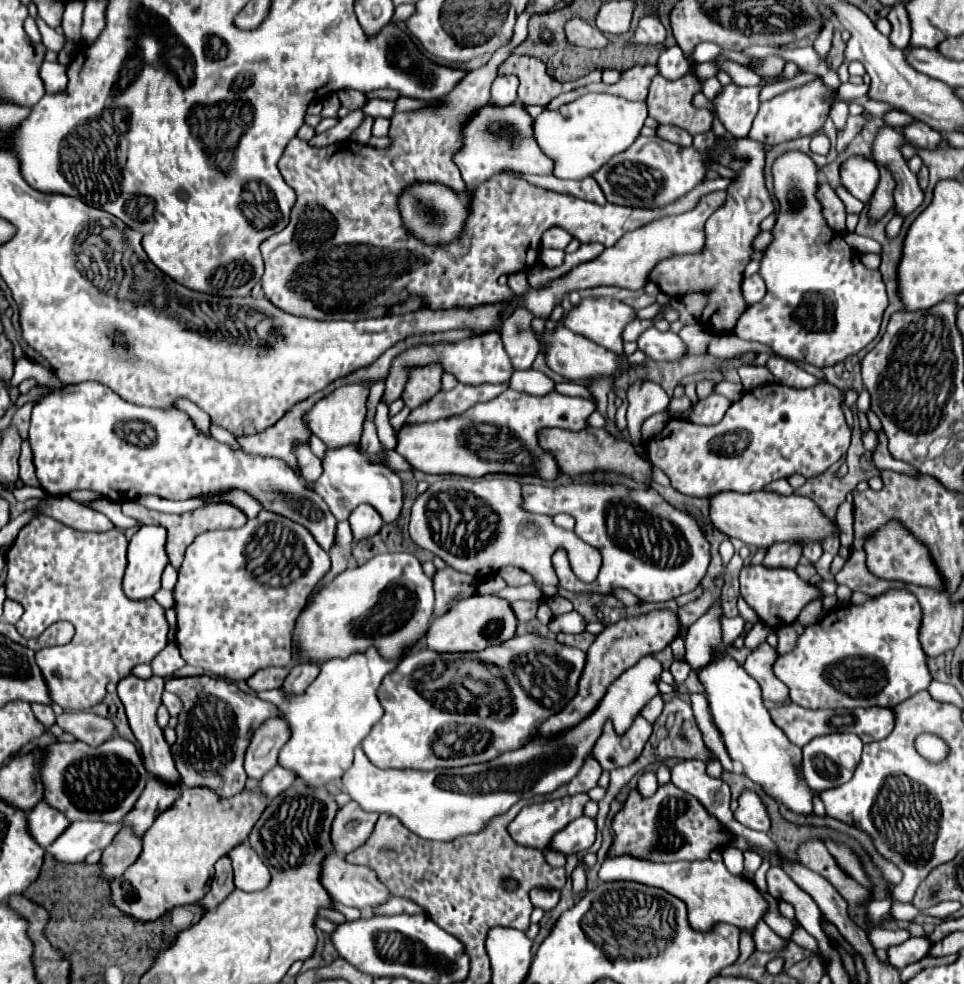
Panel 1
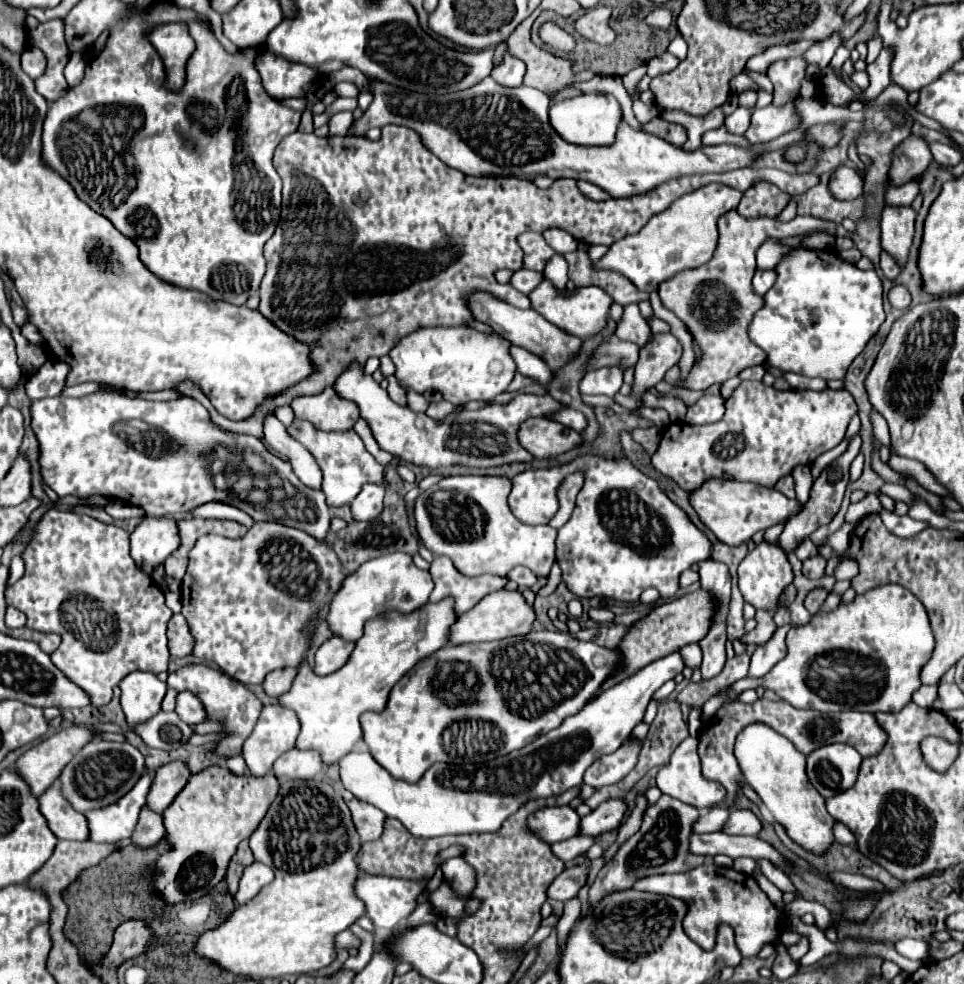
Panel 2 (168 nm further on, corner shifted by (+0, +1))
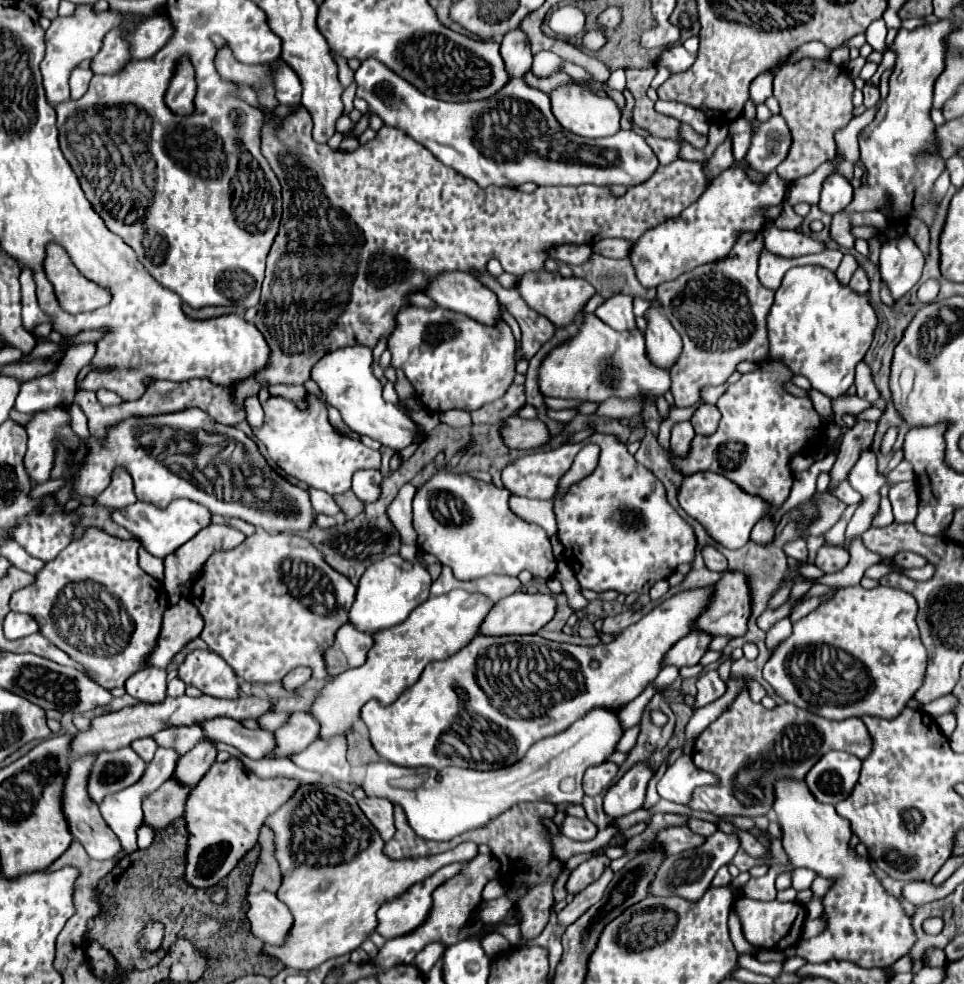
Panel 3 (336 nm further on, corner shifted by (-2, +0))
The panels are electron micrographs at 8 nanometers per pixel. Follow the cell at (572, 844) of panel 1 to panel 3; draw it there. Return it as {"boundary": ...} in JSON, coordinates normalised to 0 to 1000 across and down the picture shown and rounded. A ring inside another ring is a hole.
{"boundary":[[[662,773],[656,782],[647,786],[647,790],[641,796],[637,796],[631,802],[631,806],[627,808],[627,824],[633,830],[641,832],[664,822],[678,786],[680,782],[674,773]]]}

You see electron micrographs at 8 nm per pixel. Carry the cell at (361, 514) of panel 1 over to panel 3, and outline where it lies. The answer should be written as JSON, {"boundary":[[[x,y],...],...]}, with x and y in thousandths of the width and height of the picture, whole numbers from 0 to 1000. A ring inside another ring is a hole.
{"boundary":[[[392,477],[369,479],[365,487],[365,499],[373,509],[388,511],[394,505],[394,489],[396,489],[396,483]]]}

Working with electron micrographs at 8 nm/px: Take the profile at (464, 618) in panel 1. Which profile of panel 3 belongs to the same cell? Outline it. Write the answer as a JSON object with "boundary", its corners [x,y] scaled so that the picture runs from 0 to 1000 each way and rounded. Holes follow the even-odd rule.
{"boundary":[[[535,601],[519,609],[500,633],[502,645],[558,643],[577,625],[577,607]]]}

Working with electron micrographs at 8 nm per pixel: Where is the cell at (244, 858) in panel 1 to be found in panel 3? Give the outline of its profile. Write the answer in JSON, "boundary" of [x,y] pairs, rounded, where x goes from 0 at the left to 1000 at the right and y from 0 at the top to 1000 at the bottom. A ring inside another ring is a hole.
{"boundary":[[[276,905],[268,910],[257,910],[257,918],[259,918],[257,934],[263,952],[274,956],[276,960],[293,962],[305,938],[305,932],[301,930],[299,922],[293,916],[288,916],[286,910]]]}

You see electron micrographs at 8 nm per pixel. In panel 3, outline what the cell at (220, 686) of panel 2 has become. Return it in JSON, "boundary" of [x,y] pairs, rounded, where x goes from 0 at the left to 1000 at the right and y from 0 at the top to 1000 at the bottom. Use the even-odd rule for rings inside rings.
{"boundary":[[[218,660],[199,662],[185,682],[185,688],[193,696],[201,696],[214,706],[230,710],[249,708],[247,690],[243,682],[237,678],[234,672],[230,672],[228,666],[222,666],[222,662]]]}

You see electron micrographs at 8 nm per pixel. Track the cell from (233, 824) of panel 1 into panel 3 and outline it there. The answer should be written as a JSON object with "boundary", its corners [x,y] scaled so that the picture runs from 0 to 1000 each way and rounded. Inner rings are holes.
{"boundary":[[[247,769],[222,775],[210,794],[199,802],[193,816],[193,834],[197,845],[193,895],[201,901],[226,899],[243,879],[266,859],[270,840],[276,832],[305,808],[313,794],[309,792],[270,792],[255,782]]]}

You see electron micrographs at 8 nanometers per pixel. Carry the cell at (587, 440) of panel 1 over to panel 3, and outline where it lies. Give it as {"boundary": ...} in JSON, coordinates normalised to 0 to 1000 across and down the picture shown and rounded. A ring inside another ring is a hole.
{"boundary":[[[527,424],[519,436],[521,448],[527,456],[554,456],[564,452],[571,442],[562,428],[558,426],[539,426]]]}

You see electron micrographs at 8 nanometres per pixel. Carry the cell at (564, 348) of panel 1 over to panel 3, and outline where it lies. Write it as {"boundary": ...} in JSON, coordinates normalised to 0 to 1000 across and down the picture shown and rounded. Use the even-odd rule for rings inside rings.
{"boundary":[[[463,275],[463,279],[454,279],[440,298],[454,312],[481,318],[504,330],[512,330],[519,322],[517,302],[481,275]]]}

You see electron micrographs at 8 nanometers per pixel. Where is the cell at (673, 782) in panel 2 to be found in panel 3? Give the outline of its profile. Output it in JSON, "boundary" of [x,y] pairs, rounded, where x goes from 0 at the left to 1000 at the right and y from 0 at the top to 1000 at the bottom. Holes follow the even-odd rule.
{"boundary":[[[705,767],[699,775],[693,777],[691,786],[683,794],[683,808],[697,816],[714,816],[718,804],[726,798],[743,796],[743,788],[726,784],[716,769]]]}

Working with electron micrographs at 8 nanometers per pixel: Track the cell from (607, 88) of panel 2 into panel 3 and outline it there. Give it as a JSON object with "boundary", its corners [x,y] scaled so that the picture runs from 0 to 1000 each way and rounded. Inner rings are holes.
{"boundary":[[[560,52],[560,54],[554,56],[552,72],[554,72],[554,76],[564,78],[564,76],[577,74],[579,72],[579,66],[581,66],[581,58],[571,56],[571,52]]]}

